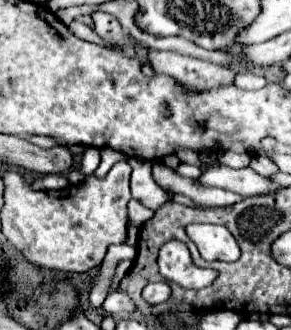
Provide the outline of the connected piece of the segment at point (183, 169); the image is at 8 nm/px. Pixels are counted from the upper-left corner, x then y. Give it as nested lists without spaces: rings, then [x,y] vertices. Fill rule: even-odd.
[[[180,162],[174,168],[174,172],[180,174],[180,176],[188,176],[188,178],[200,178],[202,176],[202,168],[200,166],[190,166],[190,164],[184,164],[184,162]]]

